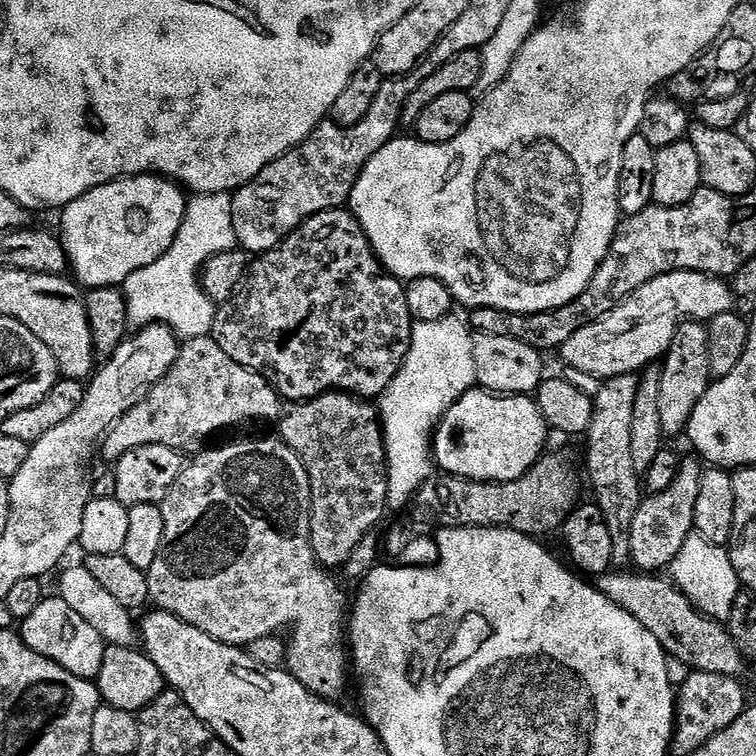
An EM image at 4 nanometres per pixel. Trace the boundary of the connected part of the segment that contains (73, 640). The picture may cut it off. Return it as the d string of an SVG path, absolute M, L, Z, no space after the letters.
M44 598L35 607L34 612L26 617L18 628L21 638L34 650L34 654L42 654L42 658L50 658L62 670L70 670L79 680L95 681L102 670L102 658L106 647L102 634L94 630L76 611L66 606L59 598Z

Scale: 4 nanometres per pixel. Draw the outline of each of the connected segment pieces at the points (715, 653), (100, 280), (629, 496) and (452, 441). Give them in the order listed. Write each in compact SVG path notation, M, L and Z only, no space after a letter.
M612 570L595 577L594 586L607 600L642 622L642 626L646 626L646 630L658 638L669 657L673 661L681 660L685 669L743 677L746 661L738 652L738 646L732 641L727 627L721 621L699 612L671 579L660 574L641 574L636 570Z
M149 174L111 180L70 202L62 210L58 232L75 283L88 290L115 288L134 270L158 262L182 226L188 201L185 189L176 181Z
M636 374L615 376L603 381L602 387L592 396L594 414L586 433L586 480L596 487L594 503L602 510L602 518L610 530L610 538L614 538L612 563L616 566L624 566L631 561L632 519L642 499L642 476L634 470L634 457L630 455L630 429L634 419L634 398L638 394L639 385L640 377Z
M471 390L458 398L437 425L431 438L434 464L441 473L461 476L463 480L493 480L510 482L522 478L545 455L544 443L550 437L548 423L542 418L535 399L531 395L505 396L487 390Z

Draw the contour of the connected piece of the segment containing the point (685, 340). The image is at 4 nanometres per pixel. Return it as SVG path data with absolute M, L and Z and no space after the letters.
M685 322L678 326L668 351L662 357L662 386L658 390L658 406L662 410L662 430L672 438L685 431L694 414L694 406L702 402L710 383L708 330L703 323Z

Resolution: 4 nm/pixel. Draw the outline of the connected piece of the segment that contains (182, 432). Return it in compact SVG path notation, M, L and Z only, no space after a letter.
M211 335L185 340L170 370L146 394L138 406L134 406L112 425L102 441L102 456L109 462L138 450L138 446L170 446L182 454L191 448L199 449L207 436L232 428L243 420L279 421L282 415L282 397L266 376L252 372L246 366L238 366L229 358Z

